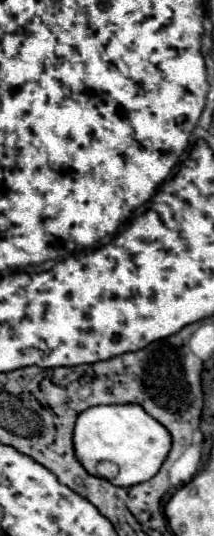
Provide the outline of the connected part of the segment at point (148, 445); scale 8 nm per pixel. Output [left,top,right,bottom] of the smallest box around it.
[73,405,171,487]

